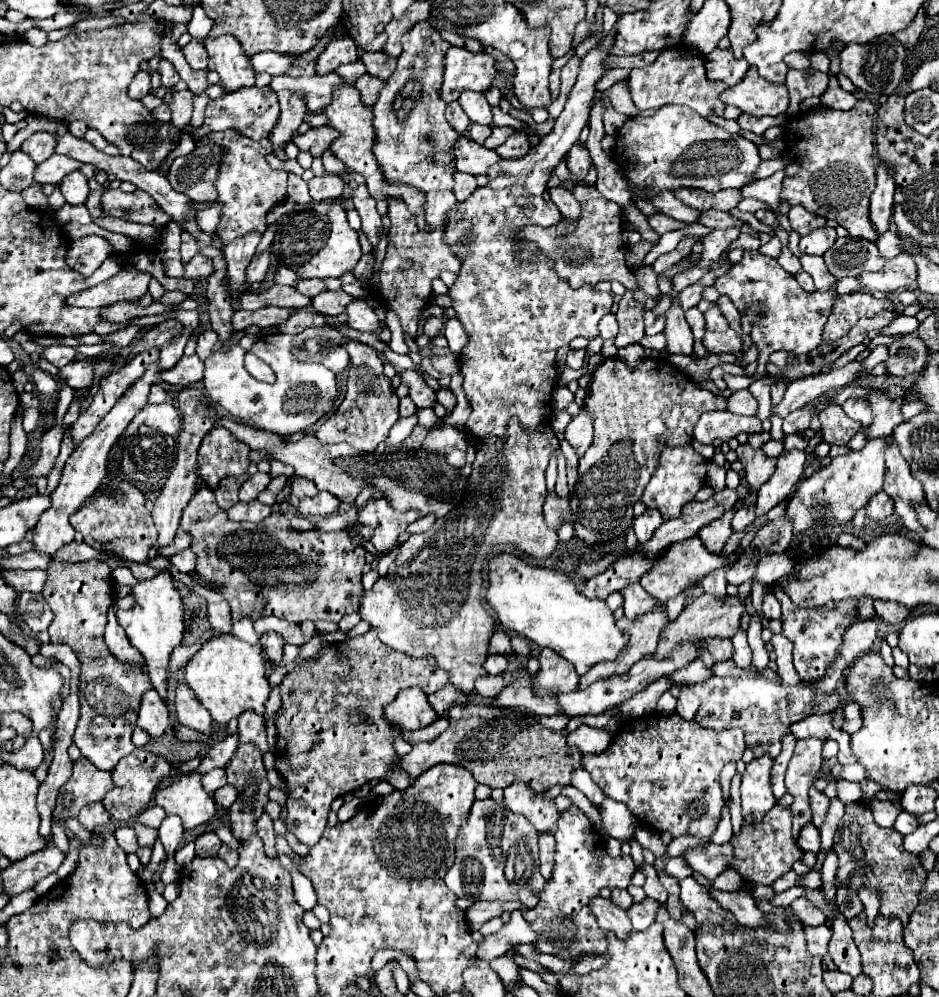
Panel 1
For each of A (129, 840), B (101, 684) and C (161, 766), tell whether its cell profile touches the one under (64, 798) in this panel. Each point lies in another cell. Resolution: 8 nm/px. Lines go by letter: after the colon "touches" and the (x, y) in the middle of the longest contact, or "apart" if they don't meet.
A: apart
B: touches (94, 765)
C: touches (110, 789)

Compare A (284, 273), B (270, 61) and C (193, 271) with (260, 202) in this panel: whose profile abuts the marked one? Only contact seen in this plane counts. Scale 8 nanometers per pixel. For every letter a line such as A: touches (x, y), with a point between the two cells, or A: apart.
A: apart
B: apart
C: apart

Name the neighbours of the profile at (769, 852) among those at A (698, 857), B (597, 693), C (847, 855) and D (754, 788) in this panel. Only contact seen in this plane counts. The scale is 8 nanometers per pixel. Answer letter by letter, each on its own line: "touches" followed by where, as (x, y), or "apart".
A: touches (734, 852)
B: apart
C: apart
D: touches (763, 818)

